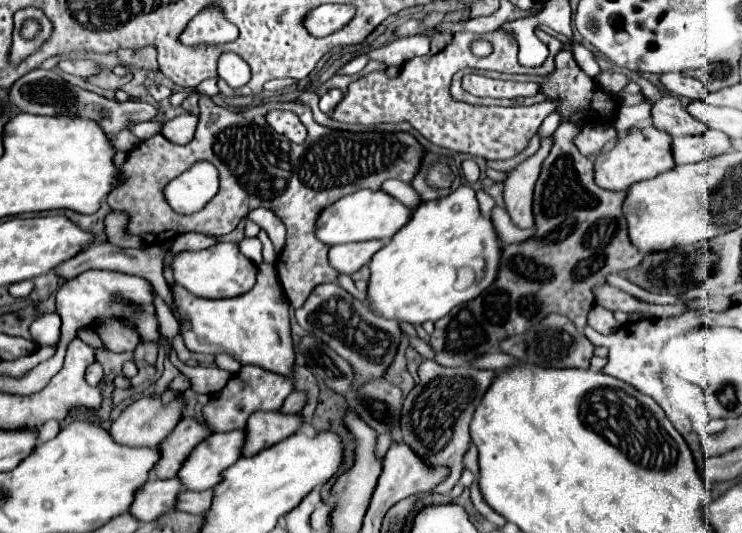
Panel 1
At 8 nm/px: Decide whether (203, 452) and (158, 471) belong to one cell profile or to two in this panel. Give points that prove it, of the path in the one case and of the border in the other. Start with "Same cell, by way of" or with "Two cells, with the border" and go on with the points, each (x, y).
Two cells, with the border (176, 477), (183, 460), (187, 458), (191, 450), (212, 433)

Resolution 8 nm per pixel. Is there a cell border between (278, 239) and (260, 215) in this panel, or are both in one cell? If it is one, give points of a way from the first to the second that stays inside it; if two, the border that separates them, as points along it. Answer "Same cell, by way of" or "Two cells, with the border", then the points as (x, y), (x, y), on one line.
Same cell, by way of (270, 226)

